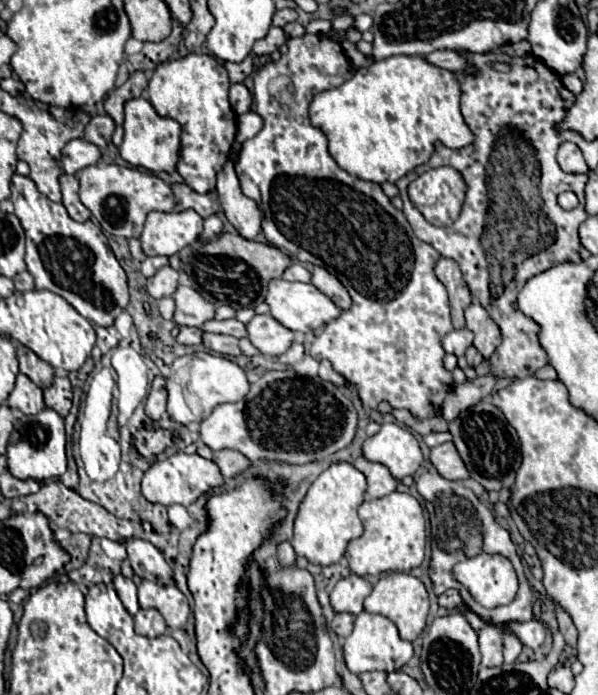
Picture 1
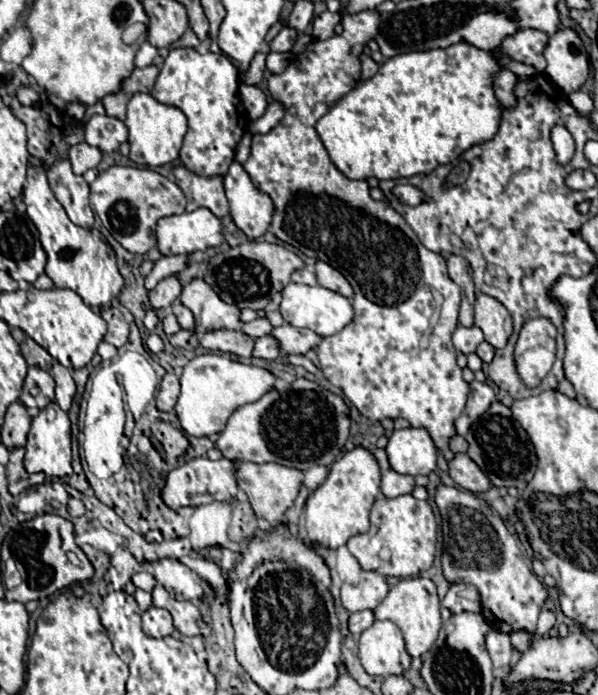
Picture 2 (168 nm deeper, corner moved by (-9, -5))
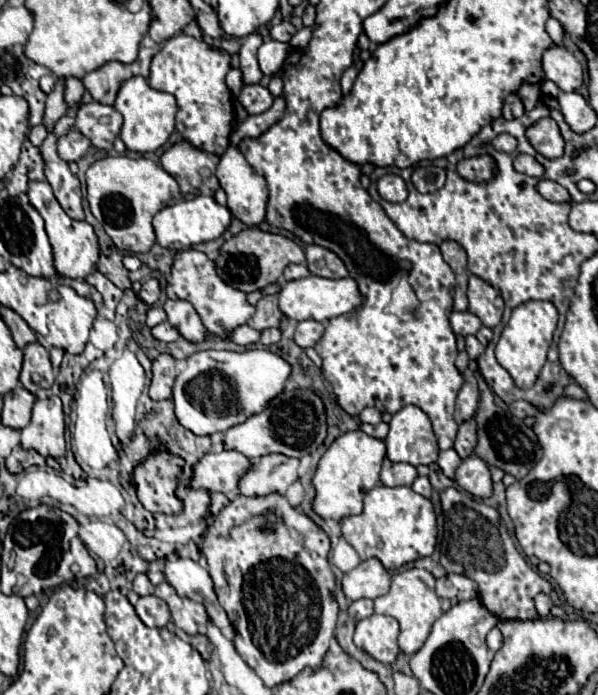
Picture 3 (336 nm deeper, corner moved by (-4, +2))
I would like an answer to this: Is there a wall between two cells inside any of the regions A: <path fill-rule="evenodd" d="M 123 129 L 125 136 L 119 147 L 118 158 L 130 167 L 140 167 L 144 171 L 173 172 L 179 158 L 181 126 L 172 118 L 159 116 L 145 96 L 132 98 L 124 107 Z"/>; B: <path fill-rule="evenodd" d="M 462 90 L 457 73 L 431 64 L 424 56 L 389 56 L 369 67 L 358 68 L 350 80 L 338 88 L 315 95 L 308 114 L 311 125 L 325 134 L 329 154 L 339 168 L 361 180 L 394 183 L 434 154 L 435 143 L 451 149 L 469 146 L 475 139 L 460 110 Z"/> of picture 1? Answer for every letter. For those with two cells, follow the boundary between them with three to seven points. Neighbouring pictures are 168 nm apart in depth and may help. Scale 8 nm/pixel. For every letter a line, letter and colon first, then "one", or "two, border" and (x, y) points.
A: one
B: one

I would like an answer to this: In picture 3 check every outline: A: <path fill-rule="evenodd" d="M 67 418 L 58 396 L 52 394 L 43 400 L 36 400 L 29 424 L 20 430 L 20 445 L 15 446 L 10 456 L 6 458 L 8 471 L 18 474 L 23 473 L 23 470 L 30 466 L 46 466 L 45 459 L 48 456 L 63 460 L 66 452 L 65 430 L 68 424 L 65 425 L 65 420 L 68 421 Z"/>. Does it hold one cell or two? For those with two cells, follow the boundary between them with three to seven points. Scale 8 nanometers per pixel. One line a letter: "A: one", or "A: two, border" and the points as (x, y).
A: two, border (20, 445), (27, 449), (35, 449), (45, 457)

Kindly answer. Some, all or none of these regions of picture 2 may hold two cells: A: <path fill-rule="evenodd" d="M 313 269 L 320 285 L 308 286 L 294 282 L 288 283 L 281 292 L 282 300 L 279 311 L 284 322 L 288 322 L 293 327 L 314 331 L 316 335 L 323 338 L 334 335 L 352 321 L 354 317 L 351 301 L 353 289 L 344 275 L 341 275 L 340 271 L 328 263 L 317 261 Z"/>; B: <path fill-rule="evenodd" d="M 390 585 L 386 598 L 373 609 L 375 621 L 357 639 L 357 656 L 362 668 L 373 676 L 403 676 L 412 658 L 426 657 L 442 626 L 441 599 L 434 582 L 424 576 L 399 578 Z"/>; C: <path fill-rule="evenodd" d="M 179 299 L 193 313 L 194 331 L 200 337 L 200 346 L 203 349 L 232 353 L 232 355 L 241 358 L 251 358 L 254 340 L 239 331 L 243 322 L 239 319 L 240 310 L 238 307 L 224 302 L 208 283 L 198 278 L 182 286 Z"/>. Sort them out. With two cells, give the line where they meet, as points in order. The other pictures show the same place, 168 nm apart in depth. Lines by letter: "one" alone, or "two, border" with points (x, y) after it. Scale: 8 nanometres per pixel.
A: two, border (319, 285), (339, 292), (350, 300)
B: two, border (375, 620), (391, 620), (401, 632), (405, 649), (412, 657)
C: two, border (238, 330), (220, 328), (209, 330), (199, 336)

